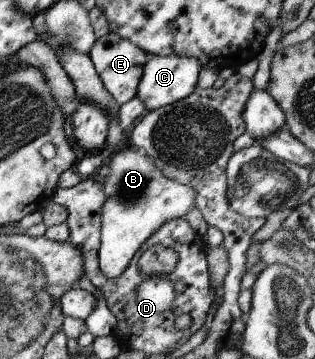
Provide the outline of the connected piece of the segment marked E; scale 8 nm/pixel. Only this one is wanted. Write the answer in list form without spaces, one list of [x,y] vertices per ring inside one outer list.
[[[108,32],[94,41],[88,55],[105,91],[115,100],[117,105],[123,105],[136,96],[142,69],[148,58],[148,55],[140,47]]]

